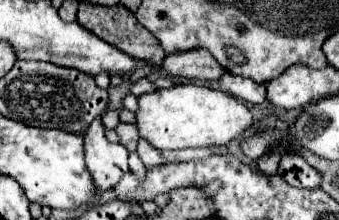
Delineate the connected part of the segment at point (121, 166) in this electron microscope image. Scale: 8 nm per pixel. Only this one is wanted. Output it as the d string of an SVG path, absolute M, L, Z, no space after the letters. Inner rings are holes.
M95 118L85 132L85 162L97 186L97 196L111 190L121 180L121 174L129 170L127 156L129 152L125 146L111 144L105 138L101 118Z

